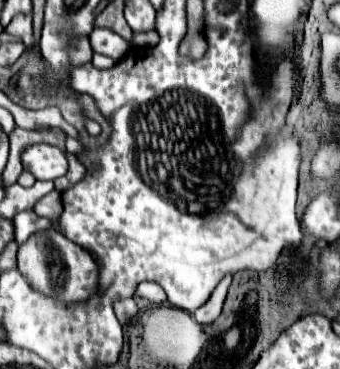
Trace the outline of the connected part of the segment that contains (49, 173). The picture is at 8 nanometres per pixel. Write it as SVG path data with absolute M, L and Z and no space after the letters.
M45 143L27 145L21 151L21 163L37 181L55 181L67 173L65 153L59 151L59 147Z

